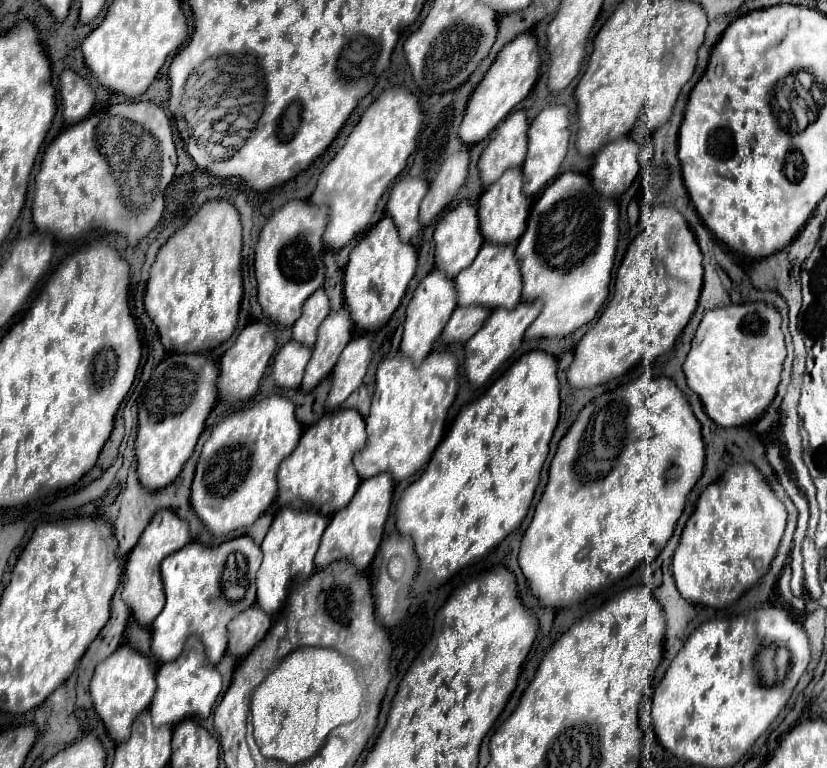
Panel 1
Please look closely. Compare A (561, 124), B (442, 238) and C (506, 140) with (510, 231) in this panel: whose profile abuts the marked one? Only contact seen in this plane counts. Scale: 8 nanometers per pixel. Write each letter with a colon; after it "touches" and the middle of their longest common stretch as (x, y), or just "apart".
A: touches (522, 186)
B: touches (478, 222)
C: touches (502, 175)

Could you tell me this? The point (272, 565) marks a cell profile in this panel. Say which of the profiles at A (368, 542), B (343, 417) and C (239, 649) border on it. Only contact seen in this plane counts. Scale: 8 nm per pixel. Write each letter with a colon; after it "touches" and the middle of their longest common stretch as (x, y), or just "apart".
A: touches (319, 543)
B: touches (305, 509)
C: touches (263, 609)

